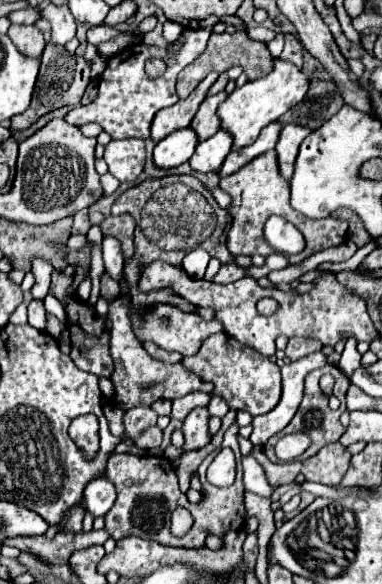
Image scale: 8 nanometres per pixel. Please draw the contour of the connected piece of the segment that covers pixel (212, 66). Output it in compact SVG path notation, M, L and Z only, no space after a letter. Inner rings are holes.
M234 31L234 33L212 33L210 39L208 39L208 47L206 51L192 63L188 65L180 77L178 77L178 97L180 99L186 99L194 87L212 71L216 73L224 73L226 69L230 67L242 67L248 81L254 81L254 79L260 79L264 75L268 75L274 67L274 57L270 55L266 43L260 43L260 41L252 41L246 31Z

